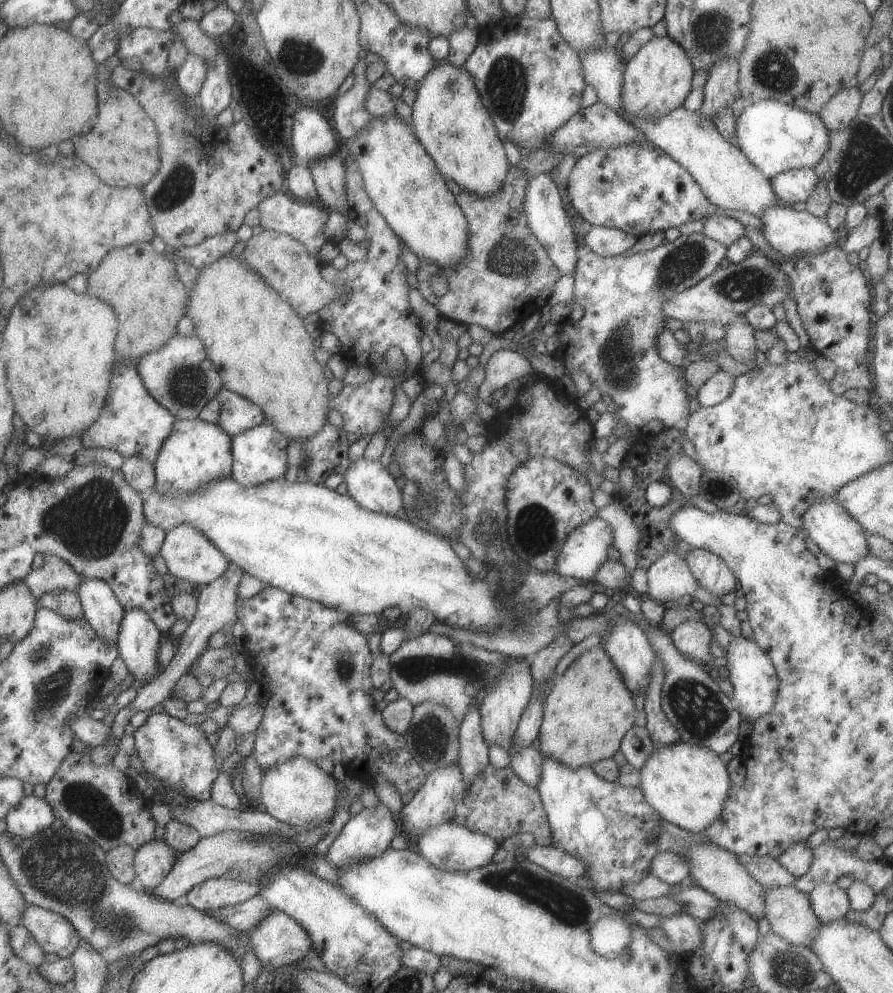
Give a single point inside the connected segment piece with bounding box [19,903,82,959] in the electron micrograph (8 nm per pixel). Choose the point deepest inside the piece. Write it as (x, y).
(54, 934)

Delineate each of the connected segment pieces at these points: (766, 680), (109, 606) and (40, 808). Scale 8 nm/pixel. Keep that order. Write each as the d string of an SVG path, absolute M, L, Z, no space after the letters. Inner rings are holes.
M737 636L731 638L726 650L726 667L729 673L728 680L732 686L731 700L735 710L739 712L743 722L757 720L771 712L777 696L778 678L769 656L757 646L751 638Z
M81 577L76 593L79 596L83 617L93 632L105 644L116 644L124 608L118 603L107 583Z
M23 795L3 819L7 831L11 834L19 838L31 838L51 826L54 816L51 806L45 802L45 799Z

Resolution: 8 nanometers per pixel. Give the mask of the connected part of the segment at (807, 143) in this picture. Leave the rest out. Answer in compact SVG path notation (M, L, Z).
M774 100L744 103L739 116L735 116L735 142L737 142L737 148L767 178L773 178L776 174L791 169L814 168L829 148L829 133L830 131L825 128L825 124L821 122L818 115Z

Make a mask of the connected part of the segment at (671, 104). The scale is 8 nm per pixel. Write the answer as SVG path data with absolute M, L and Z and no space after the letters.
M669 35L651 38L624 65L619 96L623 110L633 118L661 118L679 108L691 91L691 61Z

